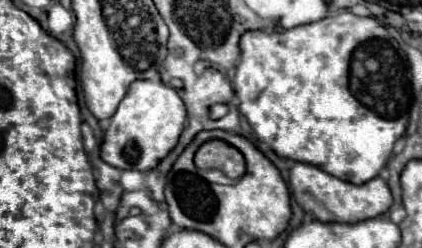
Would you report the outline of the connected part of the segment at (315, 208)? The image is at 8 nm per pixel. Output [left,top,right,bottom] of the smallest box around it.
[291,162,391,224]

